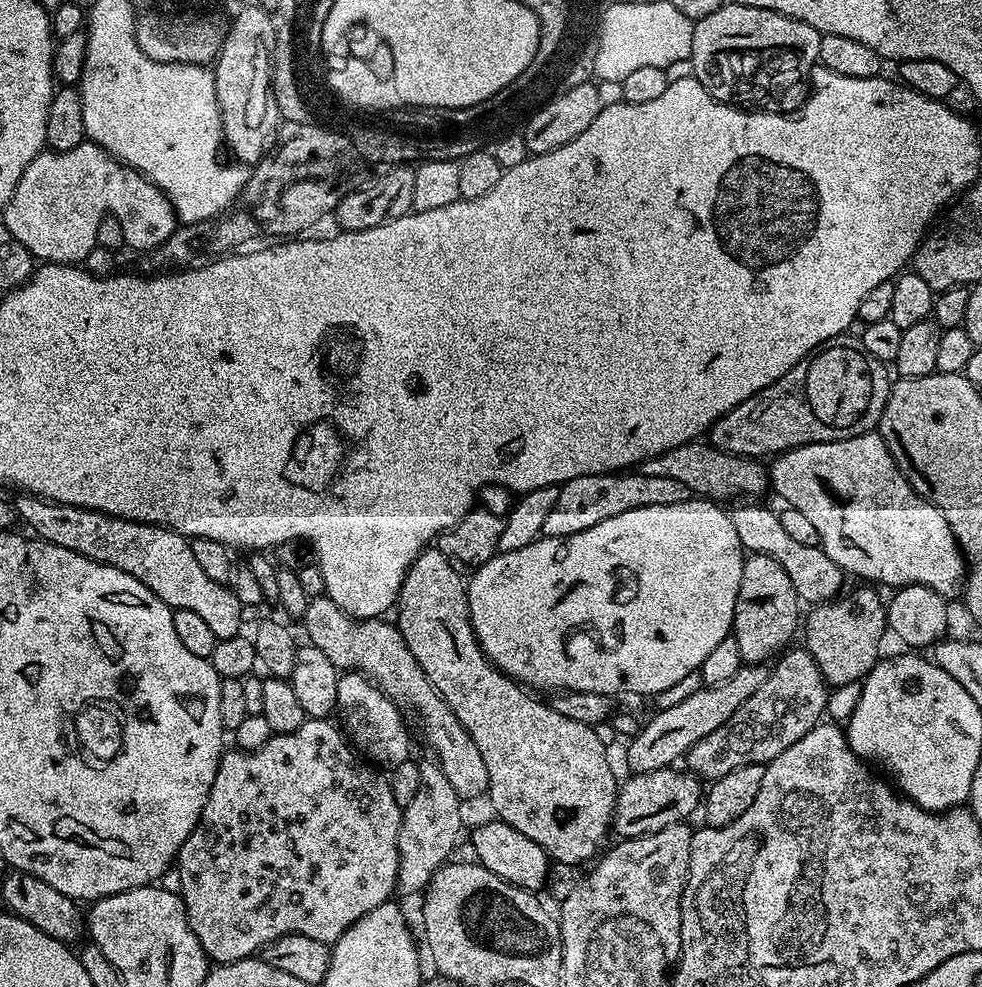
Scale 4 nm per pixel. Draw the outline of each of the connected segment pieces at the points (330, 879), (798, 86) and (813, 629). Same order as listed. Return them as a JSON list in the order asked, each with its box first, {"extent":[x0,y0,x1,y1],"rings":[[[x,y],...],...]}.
[{"extent":[178,718,402,965],"rings":[[[308,718],[302,726],[298,726],[298,730],[274,734],[266,746],[251,750],[228,750],[221,755],[220,765],[214,774],[214,786],[210,786],[210,794],[206,798],[206,806],[178,857],[179,891],[182,893],[184,909],[188,911],[188,919],[198,926],[200,944],[209,961],[217,965],[233,964],[236,960],[255,957],[270,942],[295,932],[306,934],[306,938],[318,938],[318,942],[331,946],[346,929],[358,922],[358,918],[370,914],[370,910],[382,906],[393,895],[400,861],[398,830],[402,809],[398,802],[394,802],[394,790],[389,777],[373,767],[367,759],[357,755],[345,733],[335,723],[332,725],[332,722],[328,718]]]},{"extent":[691,2,822,114],"rings":[[[724,2],[718,10],[714,10],[714,14],[695,21],[692,29],[691,75],[721,104],[739,106],[745,110],[791,114],[808,99],[812,69],[817,67],[820,58],[822,35],[814,30],[814,26],[806,26],[806,22],[798,22],[793,16],[778,14],[774,10]]]},{"extent":[802,586,888,685],"rings":[[[860,586],[852,593],[841,595],[825,604],[815,605],[802,624],[803,647],[816,659],[829,685],[863,681],[876,661],[881,659],[880,643],[888,628],[888,609],[885,597],[880,597],[875,587]]]}]

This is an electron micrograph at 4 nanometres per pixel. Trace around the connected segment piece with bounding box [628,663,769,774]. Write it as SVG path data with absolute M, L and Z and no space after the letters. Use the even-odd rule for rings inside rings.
M749 663L741 667L729 681L724 681L720 685L699 688L690 698L685 698L678 702L678 706L670 709L662 709L655 713L656 716L649 718L648 722L641 727L635 737L629 741L628 764L631 773L653 772L663 768L671 768L677 762L683 761L690 749L706 734L714 734L718 726L722 726L766 682L769 669L759 663ZM680 760L680 761L676 761Z

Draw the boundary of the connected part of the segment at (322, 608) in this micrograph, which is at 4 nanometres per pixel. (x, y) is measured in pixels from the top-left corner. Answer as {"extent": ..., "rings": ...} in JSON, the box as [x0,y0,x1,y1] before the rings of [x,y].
{"extent":[302,595,488,801],"rings":[[[328,595],[313,596],[306,606],[306,614],[302,617],[304,632],[309,636],[311,647],[322,650],[330,662],[338,670],[359,670],[380,688],[389,700],[401,709],[413,708],[424,723],[424,736],[432,747],[431,755],[439,764],[442,774],[450,778],[450,786],[460,795],[461,801],[476,800],[488,791],[488,775],[486,762],[482,762],[482,754],[478,746],[474,746],[474,738],[454,718],[454,714],[446,706],[446,702],[434,690],[434,686],[426,678],[426,674],[418,666],[414,654],[410,654],[410,646],[402,638],[399,627],[387,619],[357,620],[348,616]]]}

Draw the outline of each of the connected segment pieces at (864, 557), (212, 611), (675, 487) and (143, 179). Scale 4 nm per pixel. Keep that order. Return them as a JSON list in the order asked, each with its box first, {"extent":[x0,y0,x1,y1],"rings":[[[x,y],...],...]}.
[{"extent":[770,430,966,598],"rings":[[[873,430],[855,436],[854,438],[846,438],[838,442],[822,442],[821,444],[807,444],[801,448],[792,448],[789,452],[781,452],[771,461],[770,464],[770,488],[774,493],[777,492],[785,501],[783,502],[789,508],[796,508],[818,529],[818,538],[820,539],[819,547],[823,548],[825,554],[836,563],[840,569],[849,577],[861,576],[861,581],[871,582],[873,585],[889,584],[889,589],[904,588],[907,584],[921,584],[922,586],[930,586],[930,590],[934,590],[939,596],[952,598],[952,595],[959,593],[962,588],[962,581],[966,576],[966,561],[964,553],[960,551],[960,545],[956,543],[954,534],[950,530],[950,526],[946,522],[946,518],[942,518],[942,514],[932,504],[931,500],[925,498],[921,493],[915,492],[910,486],[910,482],[906,479],[899,468],[897,468],[894,458],[890,454],[890,450],[886,446],[886,442],[880,437],[879,431]]]},{"extent":[14,494,244,641],"rings":[[[20,494],[17,497],[14,500],[17,517],[23,523],[25,520],[39,539],[49,540],[54,546],[66,546],[66,550],[74,550],[74,554],[82,554],[99,564],[114,566],[114,570],[122,570],[122,574],[130,574],[130,578],[138,578],[142,586],[154,590],[173,610],[194,610],[194,614],[199,614],[210,625],[210,630],[214,630],[217,641],[241,635],[240,619],[244,612],[239,598],[227,583],[206,576],[194,558],[189,537],[163,524],[134,522],[89,508],[54,504],[38,496]]]},{"extent":[545,470,690,536],"rings":[[[624,470],[619,474],[603,472],[597,476],[574,478],[559,485],[559,490],[558,502],[554,502],[554,510],[550,510],[546,518],[545,536],[578,534],[578,530],[590,530],[590,526],[598,526],[598,522],[614,518],[614,514],[626,514],[626,510],[642,506],[674,506],[690,498],[688,488],[682,486],[678,478],[654,478],[638,470]]]},{"extent":[2,142,178,265],"rings":[[[85,142],[74,146],[74,150],[40,152],[38,158],[26,166],[26,174],[18,178],[18,186],[2,210],[2,221],[37,261],[79,265],[92,251],[97,251],[98,226],[107,215],[122,222],[124,243],[129,249],[132,247],[136,254],[162,246],[162,242],[166,242],[166,238],[170,238],[178,226],[175,206],[167,193],[140,171],[121,163],[107,149],[93,142]]]}]

